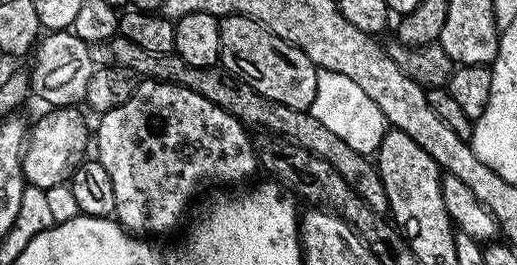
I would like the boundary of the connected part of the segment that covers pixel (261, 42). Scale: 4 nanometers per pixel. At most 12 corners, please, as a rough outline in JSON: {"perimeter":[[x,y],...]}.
{"perimeter":[[249,16],[219,20],[220,67],[308,110],[318,69]]}

